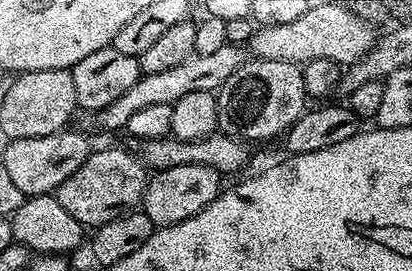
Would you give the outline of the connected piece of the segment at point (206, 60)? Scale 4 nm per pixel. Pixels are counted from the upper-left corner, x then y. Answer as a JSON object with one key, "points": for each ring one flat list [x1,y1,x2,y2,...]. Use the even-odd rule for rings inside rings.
{"points":[[226,44,223,48,218,48,215,52,199,56,192,54,187,56,187,60,175,64,175,68,167,68,164,72,151,72,150,74,142,74,139,80,135,80,135,84,131,84,131,88,127,88,127,92,123,92,123,96,119,96,119,100,115,100,112,104,107,104,107,108,102,110,94,110,86,113,84,129,89,132,93,130,125,130,127,120,131,120,131,116,135,116,135,112,139,112,142,108,148,108,154,104,167,104,172,106,175,100,179,100,182,96,188,96,191,92,214,92,221,89,221,85,229,79,231,72,235,72,247,60,240,45]]}

